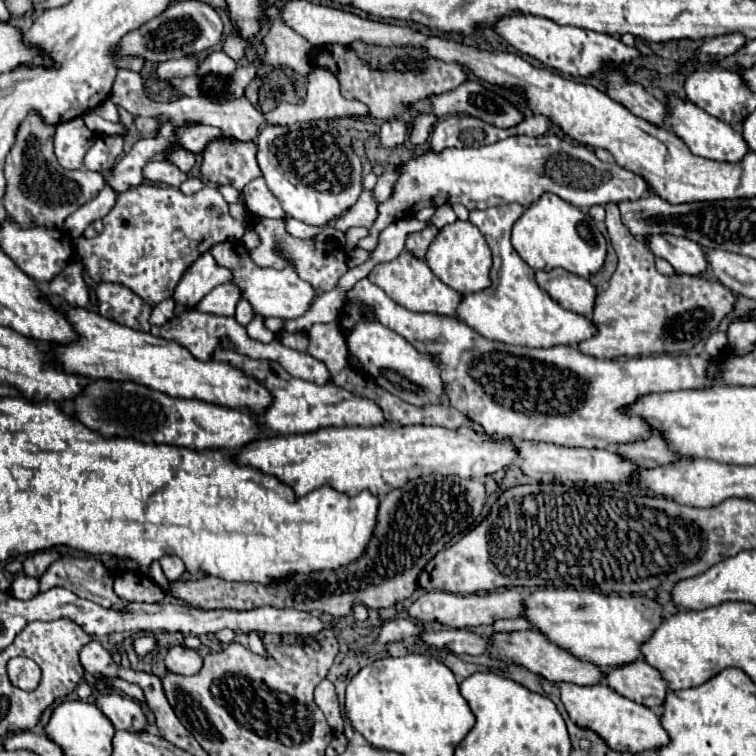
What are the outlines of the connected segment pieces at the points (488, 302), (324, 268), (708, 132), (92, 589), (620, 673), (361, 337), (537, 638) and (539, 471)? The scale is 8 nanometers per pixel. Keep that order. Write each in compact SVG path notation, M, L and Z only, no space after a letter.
M503 204L487 210L473 210L469 222L475 224L485 236L489 248L493 250L493 286L483 292L463 296L457 308L457 316L467 322L475 332L489 340L499 340L505 344L529 346L529 348L553 348L553 346L579 346L583 340L595 336L597 328L587 316L579 316L571 310L561 308L557 300L551 300L535 280L535 270L515 252L511 246L511 226L523 214L521 204Z
M253 218L251 220L253 230L261 236L261 244L249 252L251 260L259 264L261 268L279 268L293 266L301 280L313 284L317 292L329 292L335 288L337 280L347 272L345 264L345 252L341 250L341 244L335 240L327 242L313 242L313 240L297 240L285 230L285 220L269 220L269 218Z
M671 98L671 106L669 106L669 128L689 146L689 150L697 156L709 158L709 160L717 160L717 162L741 162L745 158L745 154L749 152L747 142L743 140L741 132L733 130L729 124L709 116L707 112L703 112L701 108L697 108L691 102L681 102L679 98Z
M63 556L59 560L55 560L47 572L39 578L39 592L47 592L51 588L71 588L71 592L75 592L79 598L87 598L103 608L111 608L115 612L123 612L125 604L121 602L121 598L113 592L113 574L111 570L107 570L103 566L101 560L97 558L77 558L77 556Z
M637 660L633 664L607 672L605 682L609 682L609 686L621 696L651 710L661 710L663 700L669 692L661 672L657 668L651 668L645 660Z
M361 322L361 324L357 324L357 328L347 336L347 348L349 348L349 352L353 352L359 358L359 362L363 364L363 370L381 388L385 388L387 392L399 396L401 400L405 400L405 402L409 402L413 406L419 406L419 408L441 404L445 400L445 382L441 378L441 366L439 366L437 356L419 352L411 342L403 340L403 336L399 336L397 332L391 332L383 324L379 324L379 322Z
M525 630L525 632L495 632L491 636L491 640L493 640L493 648L499 652L501 660L525 666L531 672L545 676L547 680L571 682L571 684L579 684L579 686L595 686L595 684L603 682L603 670L597 664L591 664L591 662L585 662L585 660L573 656L565 648L553 644L541 632L533 632L533 630Z
M517 442L517 450L521 456L519 468L533 480L543 484L561 484L561 482L585 482L585 484L623 484L637 464L631 460L623 460L623 456L615 456L611 450L587 450L587 448L563 448L555 444L533 444L533 442Z

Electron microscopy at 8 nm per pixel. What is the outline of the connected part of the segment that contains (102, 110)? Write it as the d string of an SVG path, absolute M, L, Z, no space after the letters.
M107 98L107 100L103 100L103 104L99 104L99 108L95 108L95 112L97 112L101 118L109 120L109 122L119 122L117 106L115 106L109 98Z

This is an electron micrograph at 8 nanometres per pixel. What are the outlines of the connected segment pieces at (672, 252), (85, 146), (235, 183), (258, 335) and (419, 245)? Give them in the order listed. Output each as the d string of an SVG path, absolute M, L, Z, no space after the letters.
M651 236L649 248L655 256L665 258L675 268L675 274L701 276L709 268L703 248L687 238Z
M81 118L59 124L55 134L55 154L59 164L67 170L83 168L83 156L87 154L95 138L97 136L83 124Z
M213 140L201 152L199 170L205 182L229 184L241 192L245 184L261 176L261 168L257 164L257 144L253 140Z
M255 316L255 318L247 324L247 332L249 332L251 338L255 338L255 340L259 340L259 342L265 342L265 344L277 338L277 334L271 332L271 330L265 326L263 316Z
M429 226L429 228L425 228L425 230L417 232L417 234L411 234L411 236L407 238L407 246L405 246L405 248L407 248L413 256L425 260L427 248L431 246L431 242L435 240L437 234L439 234L439 230L437 230L435 226Z

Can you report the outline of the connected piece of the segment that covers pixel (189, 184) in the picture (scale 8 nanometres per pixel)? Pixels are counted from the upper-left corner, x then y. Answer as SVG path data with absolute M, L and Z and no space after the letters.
M187 178L187 180L179 186L179 190L181 190L183 194L195 194L195 192L199 192L203 186L205 186L203 180L199 180L199 178Z

